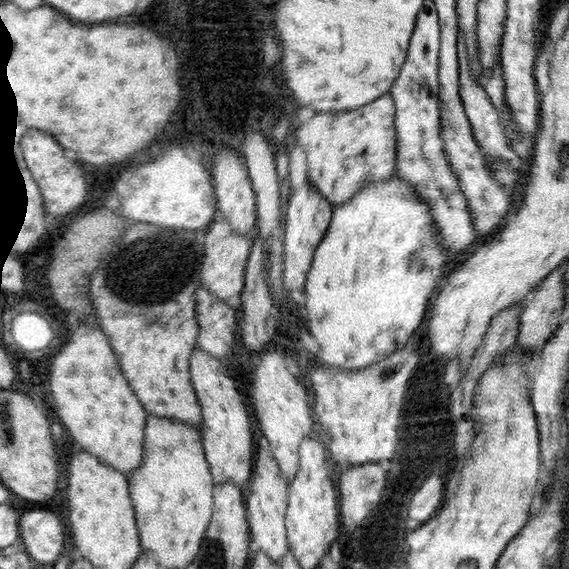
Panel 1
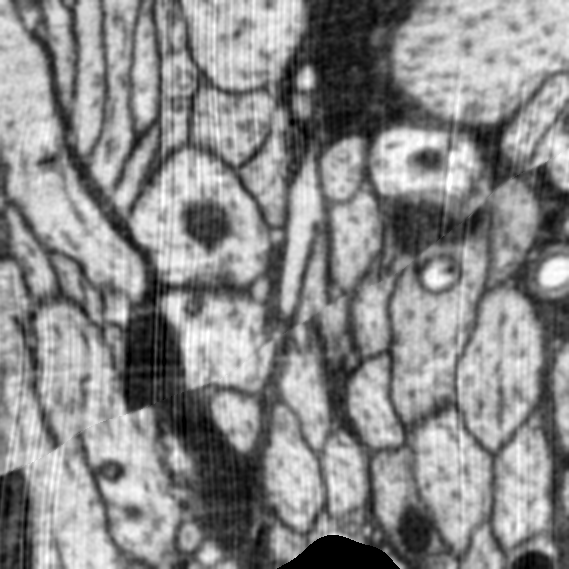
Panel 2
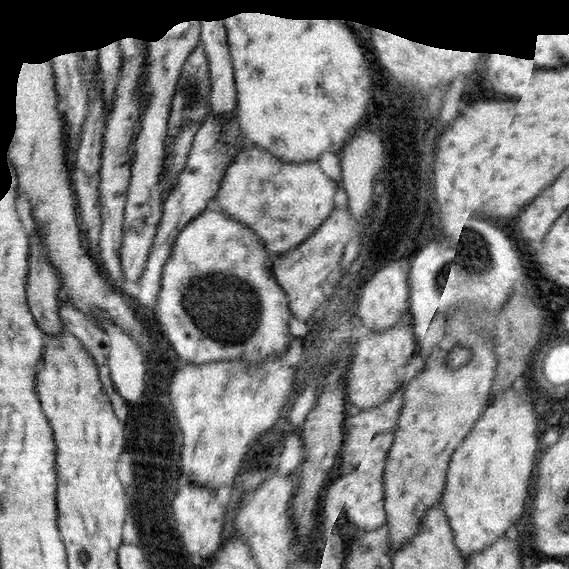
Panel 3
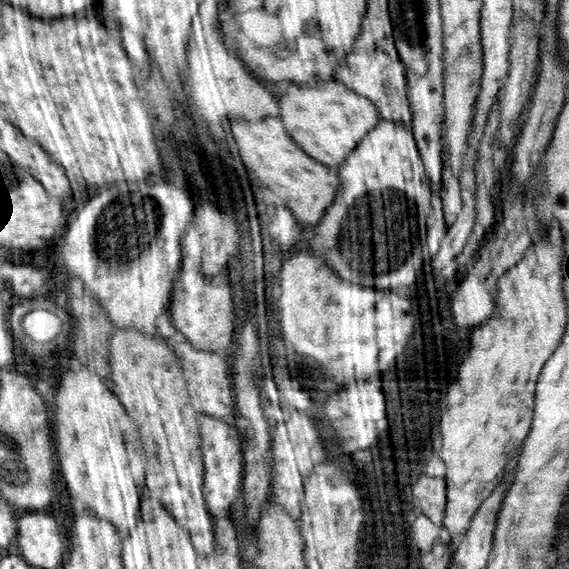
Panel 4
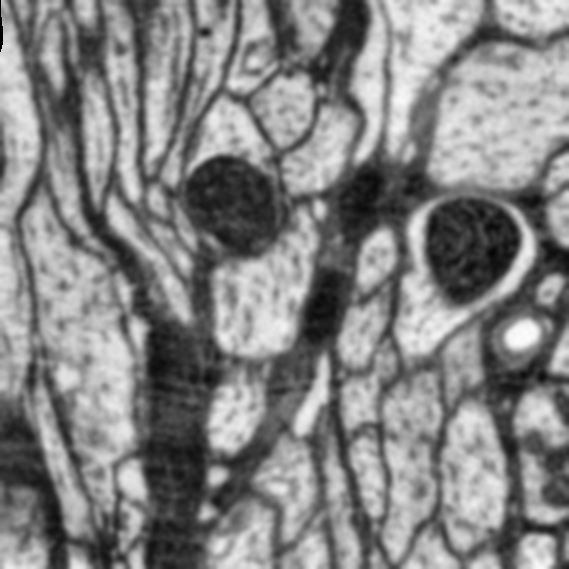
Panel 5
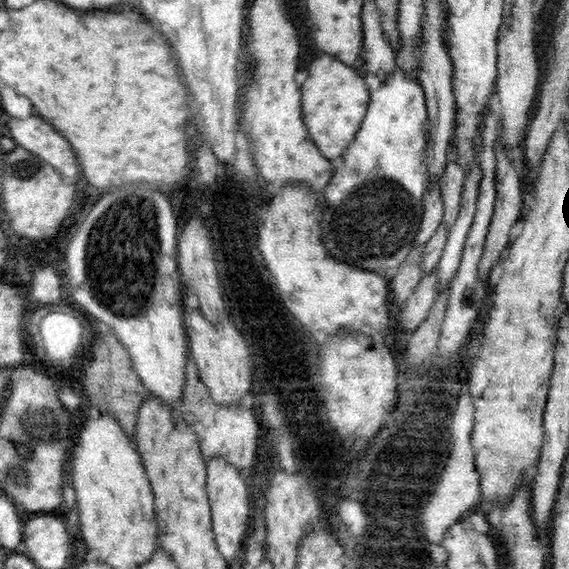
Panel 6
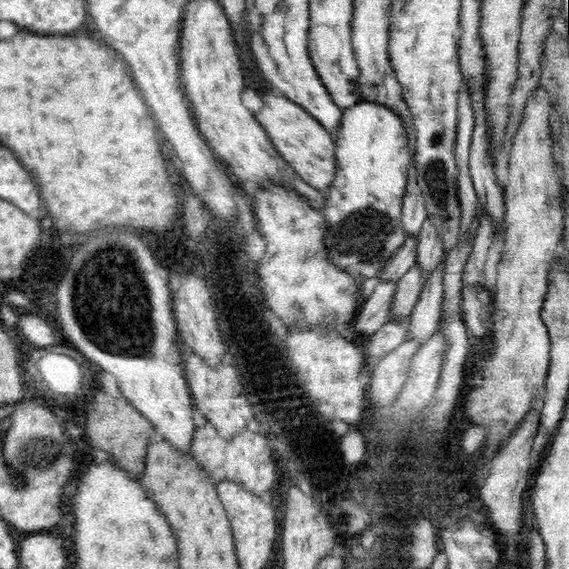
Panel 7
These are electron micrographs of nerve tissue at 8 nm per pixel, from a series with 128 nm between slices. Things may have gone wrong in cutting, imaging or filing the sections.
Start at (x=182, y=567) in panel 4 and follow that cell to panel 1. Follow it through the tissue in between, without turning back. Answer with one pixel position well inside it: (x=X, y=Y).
(x=171, y=497)

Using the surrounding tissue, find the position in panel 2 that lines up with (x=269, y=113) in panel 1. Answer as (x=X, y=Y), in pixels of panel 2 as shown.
(x=310, y=98)

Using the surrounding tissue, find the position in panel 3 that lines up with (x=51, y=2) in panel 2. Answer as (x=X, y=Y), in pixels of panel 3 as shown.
(x=91, y=69)

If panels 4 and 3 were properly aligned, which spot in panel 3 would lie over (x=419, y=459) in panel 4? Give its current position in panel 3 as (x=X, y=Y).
(x=141, y=541)

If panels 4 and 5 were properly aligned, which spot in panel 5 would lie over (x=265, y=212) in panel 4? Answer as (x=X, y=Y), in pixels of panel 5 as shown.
(x=336, y=212)

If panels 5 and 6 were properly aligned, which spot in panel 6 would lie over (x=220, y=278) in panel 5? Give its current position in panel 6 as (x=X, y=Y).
(x=391, y=297)

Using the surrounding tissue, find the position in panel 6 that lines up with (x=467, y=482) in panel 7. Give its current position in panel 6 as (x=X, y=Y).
(x=484, y=494)

